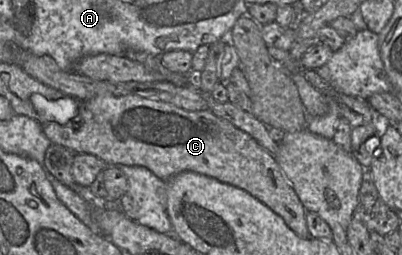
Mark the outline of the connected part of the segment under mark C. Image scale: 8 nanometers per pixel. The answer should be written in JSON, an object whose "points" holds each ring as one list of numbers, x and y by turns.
{"points":[[136,94,115,96,97,95,80,101,79,107,64,123,41,123,44,134,52,144,61,145,76,154,92,154,107,166,142,166,167,182,184,171,197,172,220,182,241,188,280,215,287,226,302,238,312,238,307,228,306,213,301,200,287,180,275,156,262,147,251,135,229,121,217,117,210,109,188,111,170,103,144,98]]}

